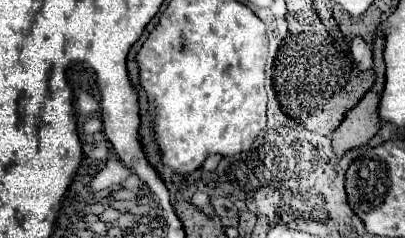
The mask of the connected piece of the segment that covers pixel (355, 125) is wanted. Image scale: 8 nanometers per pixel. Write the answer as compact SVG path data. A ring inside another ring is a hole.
M378 35L374 41L374 69L378 71L378 79L372 85L372 89L362 97L360 105L348 113L348 117L342 121L340 129L332 135L332 147L336 153L346 153L348 149L354 149L358 145L366 145L380 129L380 115L378 115L378 103L384 91L384 37Z

